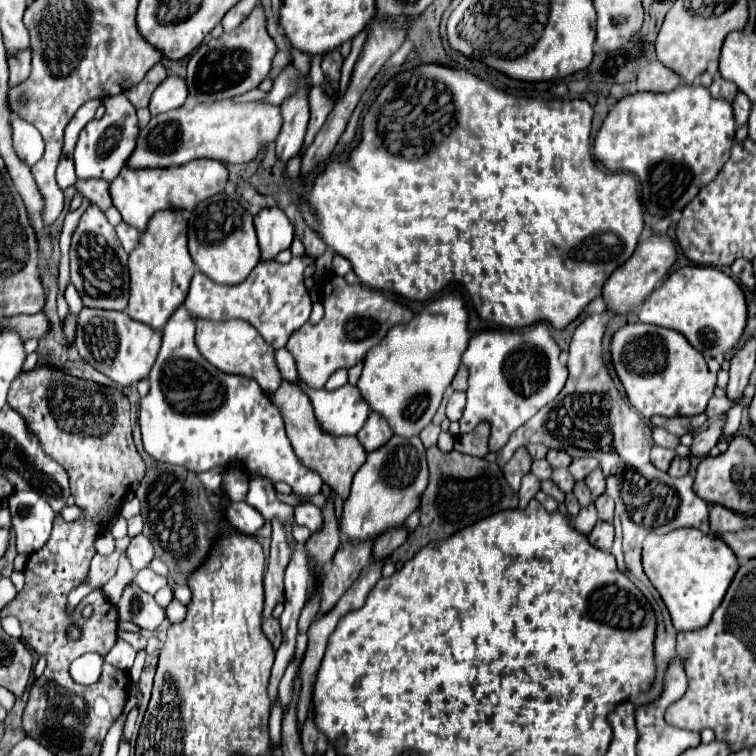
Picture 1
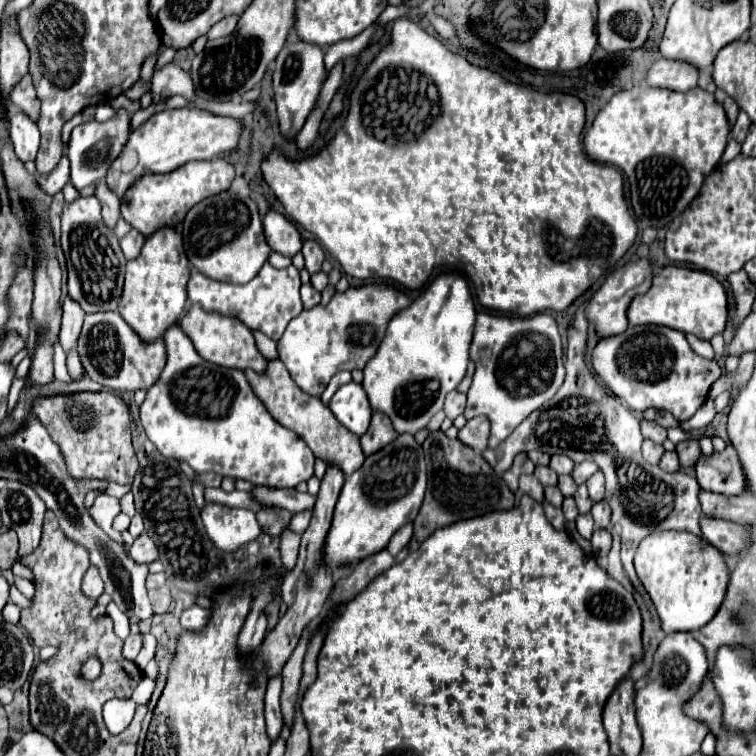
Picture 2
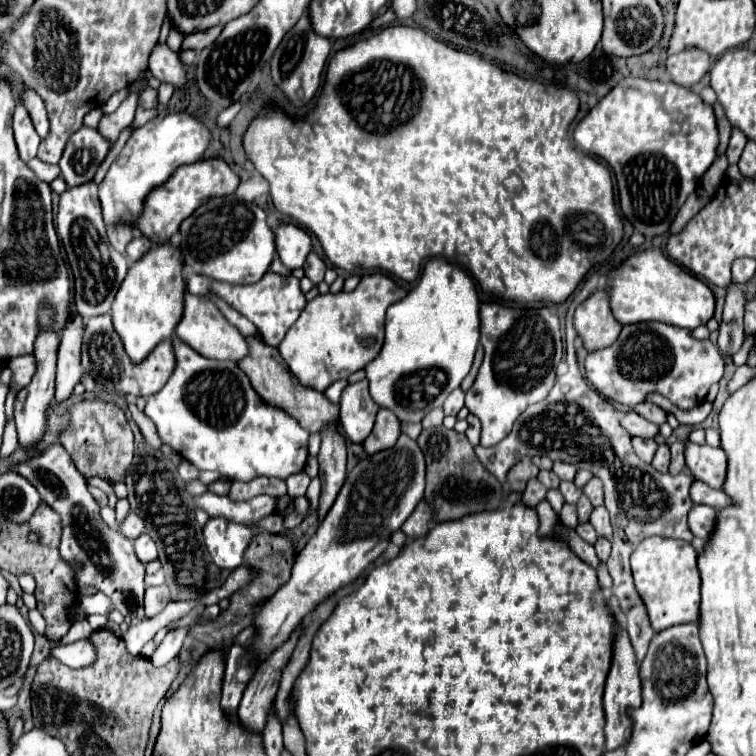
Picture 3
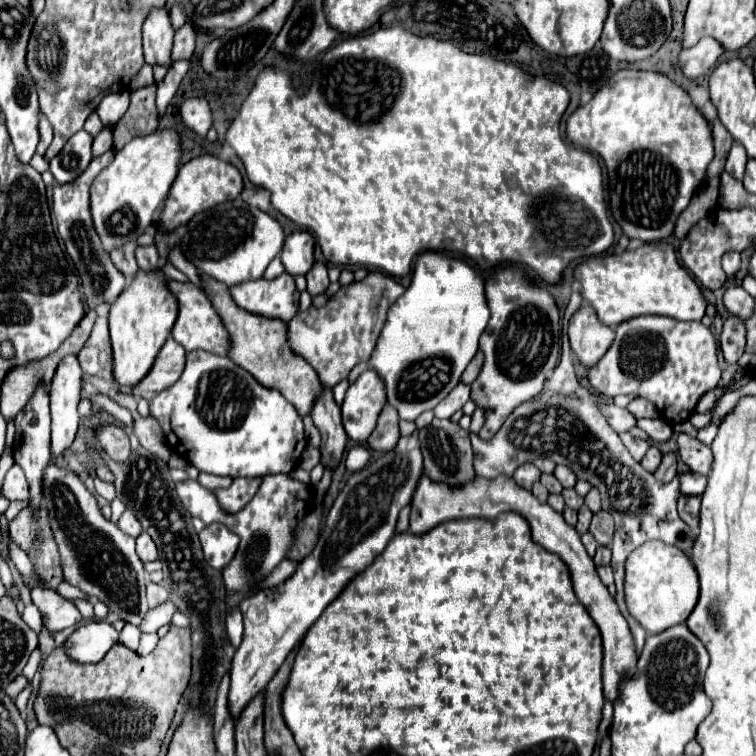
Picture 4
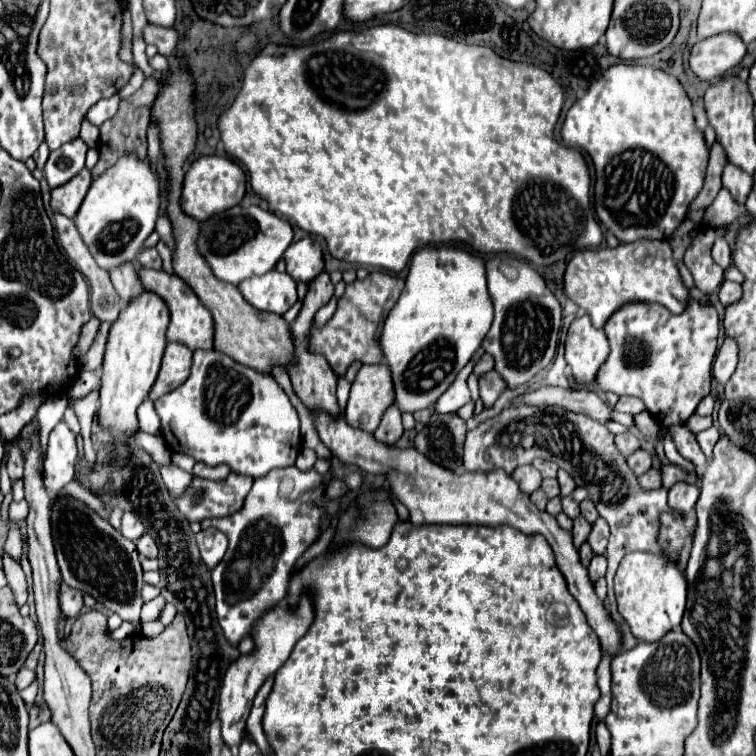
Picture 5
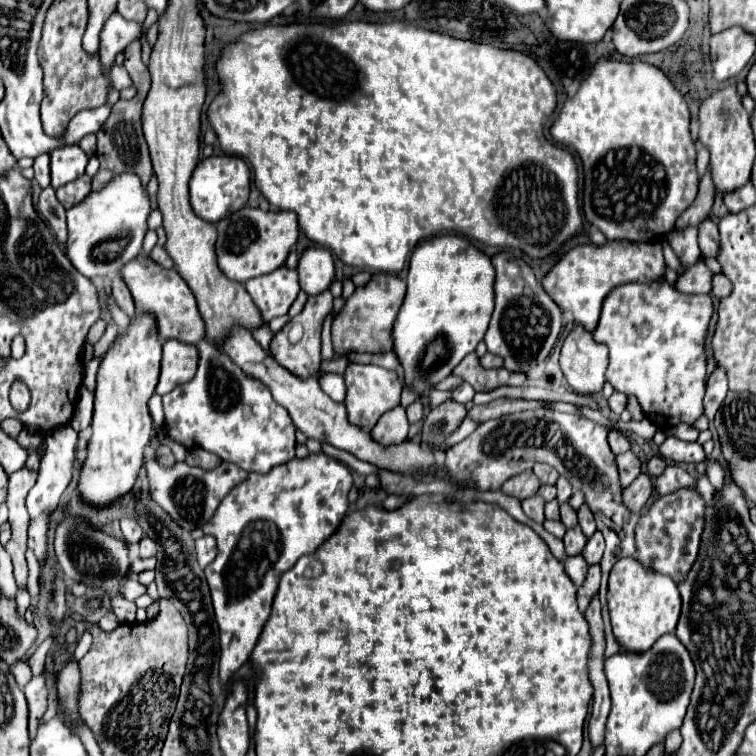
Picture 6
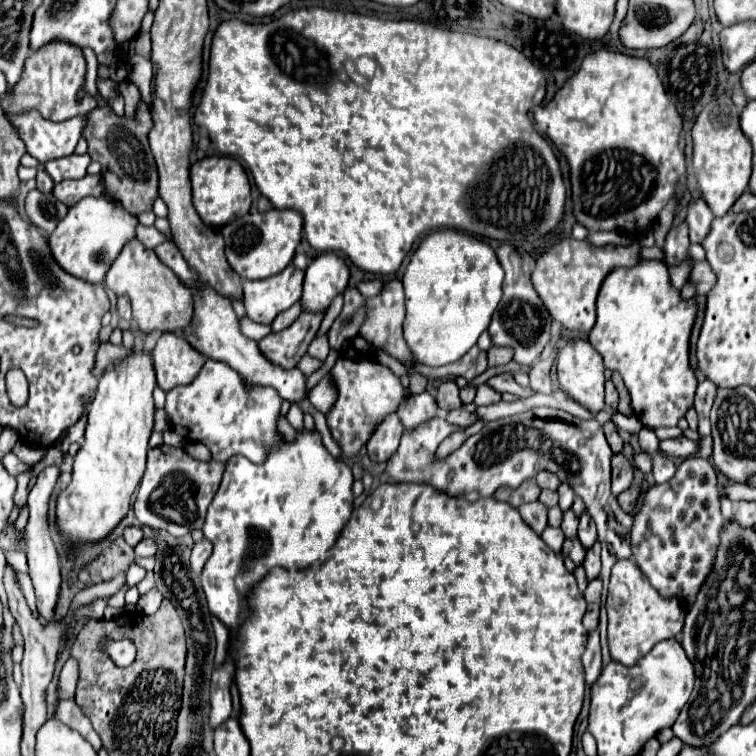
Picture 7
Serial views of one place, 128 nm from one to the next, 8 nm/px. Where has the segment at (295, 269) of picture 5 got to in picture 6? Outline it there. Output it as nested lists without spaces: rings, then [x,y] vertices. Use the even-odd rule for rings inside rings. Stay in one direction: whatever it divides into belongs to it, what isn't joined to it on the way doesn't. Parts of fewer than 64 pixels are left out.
[[[308,248],[298,262],[298,276],[300,276],[300,286],[308,296],[322,294],[324,290],[330,288],[330,284],[336,278],[332,254],[326,248]]]

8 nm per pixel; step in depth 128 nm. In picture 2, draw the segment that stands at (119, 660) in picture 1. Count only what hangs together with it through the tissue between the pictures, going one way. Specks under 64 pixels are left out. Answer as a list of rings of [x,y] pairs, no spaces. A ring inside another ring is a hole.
[[[142,632],[130,634],[130,636],[124,640],[124,656],[126,656],[128,660],[134,660],[134,658],[138,656],[140,648],[142,648]]]

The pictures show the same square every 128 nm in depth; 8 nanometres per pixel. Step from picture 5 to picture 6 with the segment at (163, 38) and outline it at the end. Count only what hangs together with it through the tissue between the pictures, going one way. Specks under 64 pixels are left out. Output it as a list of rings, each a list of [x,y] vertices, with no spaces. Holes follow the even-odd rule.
[[[118,12],[110,14],[100,32],[100,64],[104,74],[110,72],[116,54],[122,52],[132,40],[140,38],[140,34],[142,34],[142,24],[132,24],[124,20]]]

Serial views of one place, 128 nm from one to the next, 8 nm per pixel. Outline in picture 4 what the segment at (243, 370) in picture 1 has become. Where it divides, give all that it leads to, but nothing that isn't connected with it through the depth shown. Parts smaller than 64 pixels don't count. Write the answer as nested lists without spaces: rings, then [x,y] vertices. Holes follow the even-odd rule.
[[[168,280],[166,286],[178,300],[178,318],[176,318],[176,324],[172,328],[172,338],[178,344],[182,344],[186,348],[186,352],[200,348],[200,350],[208,350],[208,352],[218,354],[218,356],[226,356],[226,352],[228,352],[228,334],[226,334],[226,328],[224,328],[220,316],[212,308],[208,296],[198,286],[190,284],[190,282]]]

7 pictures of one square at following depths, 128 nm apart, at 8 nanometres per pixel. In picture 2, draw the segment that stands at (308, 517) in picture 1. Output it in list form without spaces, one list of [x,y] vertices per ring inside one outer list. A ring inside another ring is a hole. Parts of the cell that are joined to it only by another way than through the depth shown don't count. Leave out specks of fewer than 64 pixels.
[[[256,486],[254,490],[250,490],[250,496],[258,502],[258,504],[268,504],[268,506],[280,506],[290,510],[292,514],[312,508],[314,506],[314,496],[298,492],[296,488],[274,488],[274,486]]]

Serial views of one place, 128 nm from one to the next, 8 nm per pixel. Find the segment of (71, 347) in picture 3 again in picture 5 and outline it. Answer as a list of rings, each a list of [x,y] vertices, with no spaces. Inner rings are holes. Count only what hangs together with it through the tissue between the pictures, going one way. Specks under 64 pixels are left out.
[[[64,422],[56,424],[48,438],[48,456],[44,462],[44,488],[48,494],[60,492],[64,484],[72,482],[76,456],[78,450],[74,434]]]

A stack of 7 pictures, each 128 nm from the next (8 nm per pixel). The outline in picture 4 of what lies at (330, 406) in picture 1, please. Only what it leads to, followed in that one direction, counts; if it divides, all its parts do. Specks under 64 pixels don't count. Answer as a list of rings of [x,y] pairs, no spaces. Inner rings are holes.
[[[368,368],[358,376],[354,384],[350,384],[344,404],[342,404],[342,420],[346,434],[356,442],[366,442],[372,430],[376,428],[378,414],[386,406],[386,390],[384,380]]]

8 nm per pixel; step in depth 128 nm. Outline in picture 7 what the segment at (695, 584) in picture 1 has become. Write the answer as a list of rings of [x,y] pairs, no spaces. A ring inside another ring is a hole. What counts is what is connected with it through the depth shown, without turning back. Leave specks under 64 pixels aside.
[[[620,560],[612,568],[612,578],[606,598],[608,610],[608,648],[614,662],[634,666],[660,640],[674,638],[684,628],[684,606],[678,600],[660,598],[650,580],[640,572],[634,560]]]

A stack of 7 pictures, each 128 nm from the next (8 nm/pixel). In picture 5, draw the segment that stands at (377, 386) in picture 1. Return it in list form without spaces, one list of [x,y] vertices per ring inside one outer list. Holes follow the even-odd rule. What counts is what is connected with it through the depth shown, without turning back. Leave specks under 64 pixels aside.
[[[424,246],[414,252],[404,292],[386,318],[380,344],[392,370],[402,412],[428,408],[480,348],[492,324],[484,260],[456,246]]]

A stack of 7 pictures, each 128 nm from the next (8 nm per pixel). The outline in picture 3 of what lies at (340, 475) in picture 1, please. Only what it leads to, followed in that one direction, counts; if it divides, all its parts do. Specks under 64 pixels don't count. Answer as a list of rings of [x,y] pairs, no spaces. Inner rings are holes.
[[[260,334],[248,336],[246,342],[248,342],[248,354],[242,360],[238,360],[238,366],[250,378],[254,390],[264,398],[264,402],[272,402],[274,406],[282,406],[308,432],[320,432],[320,428],[324,424],[338,420],[338,404],[332,404],[324,396],[324,392],[318,392],[310,386],[304,386],[296,378],[292,378],[292,372],[290,372],[288,364],[284,364],[284,358],[280,356],[278,348],[266,346]]]

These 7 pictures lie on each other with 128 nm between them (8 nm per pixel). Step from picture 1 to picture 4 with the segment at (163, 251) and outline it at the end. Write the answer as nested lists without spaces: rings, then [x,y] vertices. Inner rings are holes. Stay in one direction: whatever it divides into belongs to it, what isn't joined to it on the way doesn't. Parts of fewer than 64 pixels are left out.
[[[138,270],[136,278],[110,308],[110,342],[114,356],[114,382],[118,384],[118,390],[130,392],[142,382],[176,322],[176,300],[172,300],[172,294],[164,288],[164,280],[166,278],[160,278],[158,272]]]

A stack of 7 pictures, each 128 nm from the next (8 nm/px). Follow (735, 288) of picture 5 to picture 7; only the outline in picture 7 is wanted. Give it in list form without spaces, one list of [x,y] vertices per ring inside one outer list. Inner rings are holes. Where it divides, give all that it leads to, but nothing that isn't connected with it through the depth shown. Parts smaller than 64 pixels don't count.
[[[704,260],[692,262],[688,284],[692,284],[696,288],[696,296],[704,296],[708,292],[708,288],[712,288],[714,278],[716,276],[712,276],[712,268],[708,268],[708,262],[704,262]]]

